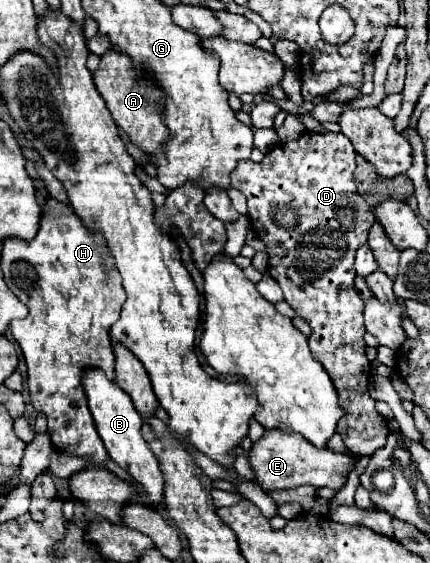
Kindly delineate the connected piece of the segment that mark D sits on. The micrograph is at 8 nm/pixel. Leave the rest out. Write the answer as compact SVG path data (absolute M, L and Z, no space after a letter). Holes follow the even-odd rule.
M305 131L302 137L296 140L288 141L288 143L278 143L272 151L268 151L268 153L264 155L264 159L262 159L260 163L254 163L254 161L250 161L250 159L248 159L248 161L240 161L238 167L234 169L234 173L230 175L230 179L232 179L232 187L240 189L240 191L246 195L246 199L248 199L248 217L250 217L252 229L254 229L254 233L258 235L258 239L264 243L266 253L268 253L268 257L270 257L270 261L268 261L268 265L270 265L270 269L268 269L270 277L274 277L274 279L278 281L278 285L282 287L282 291L284 291L284 301L296 311L298 317L306 319L306 321L310 323L310 327L312 327L312 335L308 337L308 339L310 339L308 345L310 345L310 349L312 349L312 353L314 353L314 359L320 361L320 363L324 365L326 373L330 375L330 379L332 379L332 383L334 383L334 387L336 387L336 391L338 391L340 407L344 409L344 417L338 421L338 433L340 433L344 445L346 445L348 449L354 449L356 453L370 455L370 453L374 453L374 449L380 449L380 445L386 443L386 435L388 435L388 433L386 433L386 423L384 423L386 419L376 411L374 399L372 399L370 393L368 393L368 381L370 381L370 377L372 377L372 363L370 363L368 357L366 357L366 341L364 341L366 329L364 329L364 321L362 321L364 301L358 297L358 293L356 293L356 289L354 289L354 277L356 277L356 273L354 273L354 253L356 253L356 249L358 249L360 245L366 243L366 239L368 239L368 229L370 229L370 225L374 223L374 213L372 213L370 205L364 201L364 197L362 197L362 195L358 193L358 189L356 189L354 169L356 169L356 151L354 151L354 147L350 145L350 139L348 139L346 135L342 135L342 133L326 133L326 135L322 135L322 133ZM278 209L290 209L290 211L294 211L294 213L298 215L298 225L294 225L294 227L280 227L280 225L274 221L274 215L276 215Z

